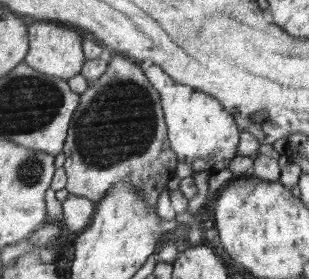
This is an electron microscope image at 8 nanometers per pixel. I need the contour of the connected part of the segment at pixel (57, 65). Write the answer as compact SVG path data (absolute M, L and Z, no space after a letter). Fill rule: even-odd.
M35 23L28 27L31 31L31 51L26 61L41 73L71 79L82 71L86 62L86 52L83 49L83 37L73 31L71 26L60 23Z

